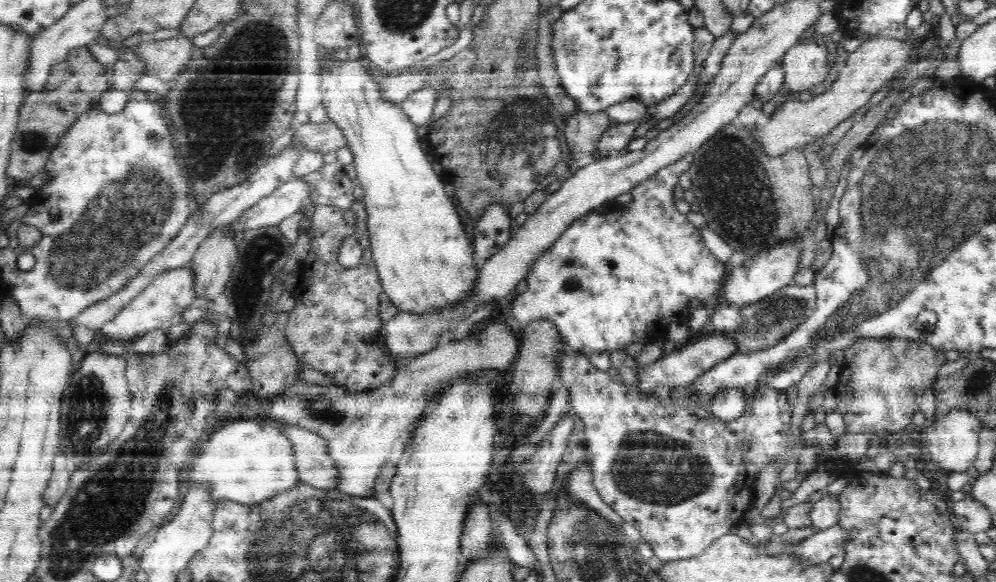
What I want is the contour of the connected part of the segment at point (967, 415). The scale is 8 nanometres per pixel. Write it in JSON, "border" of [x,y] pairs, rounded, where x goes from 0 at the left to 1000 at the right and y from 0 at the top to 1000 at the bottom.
{"border":[[[958,701],[952,711],[948,711],[946,722],[940,722],[931,730],[925,751],[922,754],[931,775],[931,784],[941,804],[945,804],[949,814],[958,811],[970,811],[979,796],[981,770],[983,768],[984,720],[972,704]]]}

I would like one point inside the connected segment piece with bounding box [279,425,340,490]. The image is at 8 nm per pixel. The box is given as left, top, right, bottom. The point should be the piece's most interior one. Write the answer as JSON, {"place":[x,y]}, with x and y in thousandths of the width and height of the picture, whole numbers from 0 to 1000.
{"place":[316,804]}

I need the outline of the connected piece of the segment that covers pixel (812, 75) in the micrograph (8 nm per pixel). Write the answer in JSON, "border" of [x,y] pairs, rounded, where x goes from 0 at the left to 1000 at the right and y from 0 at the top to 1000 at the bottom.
{"border":[[[817,62],[794,79],[781,113],[786,149],[797,165],[819,144],[827,144],[832,127],[831,96],[831,82],[827,76],[822,79]]]}

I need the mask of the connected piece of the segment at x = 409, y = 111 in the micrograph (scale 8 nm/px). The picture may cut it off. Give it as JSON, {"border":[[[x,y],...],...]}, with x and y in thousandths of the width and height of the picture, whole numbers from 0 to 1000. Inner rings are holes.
{"border":[[[429,146],[427,151],[410,163],[404,175],[403,186],[411,201],[411,206],[419,218],[430,215],[434,218],[434,201],[440,167],[441,162],[436,151]]]}

